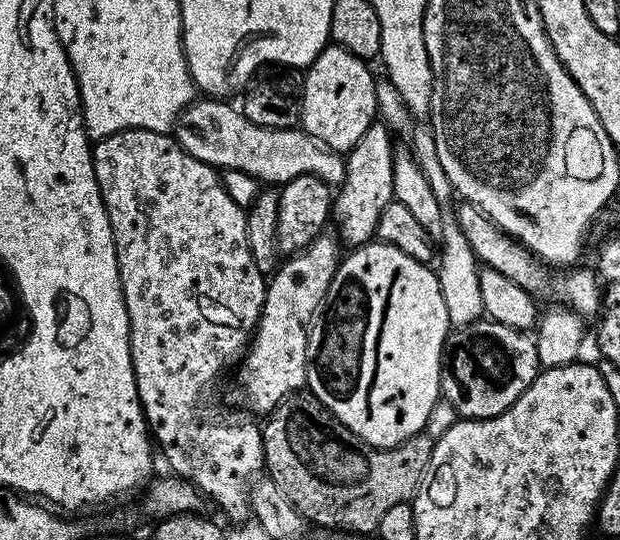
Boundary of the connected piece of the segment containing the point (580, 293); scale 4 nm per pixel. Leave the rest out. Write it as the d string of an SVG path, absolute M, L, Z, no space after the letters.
M462 201L456 207L459 228L469 241L470 247L488 269L499 272L503 276L510 278L519 288L523 288L528 294L540 296L540 294L550 294L553 298L558 298L560 305L564 309L573 311L578 318L588 320L596 319L603 306L603 286L599 281L596 269L578 265L568 272L557 272L552 278L550 267L542 264L534 255L530 254L524 246L515 238L497 229L485 213L478 206L473 206L469 202Z

